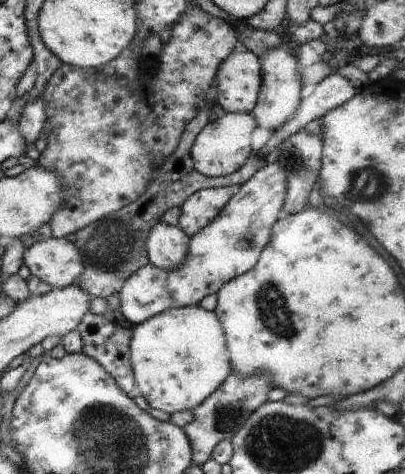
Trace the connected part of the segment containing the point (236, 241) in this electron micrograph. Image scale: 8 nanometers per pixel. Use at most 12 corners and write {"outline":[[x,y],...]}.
{"outline":[[262,167],[195,233],[184,264],[149,262],[119,293],[135,327],[198,306],[272,240],[287,170]]}

